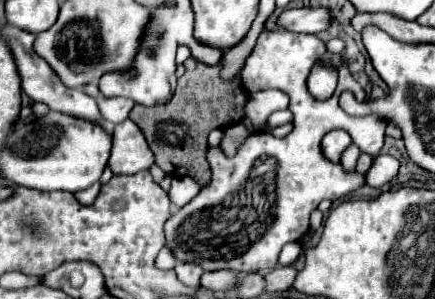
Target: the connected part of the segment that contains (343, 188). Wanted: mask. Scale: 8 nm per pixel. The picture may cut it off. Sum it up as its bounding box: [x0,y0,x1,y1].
[164,30,386,274]

